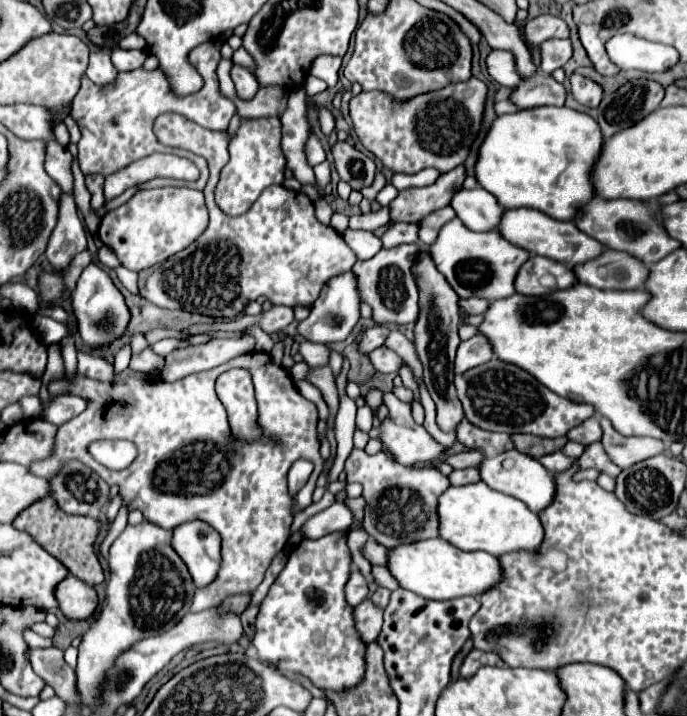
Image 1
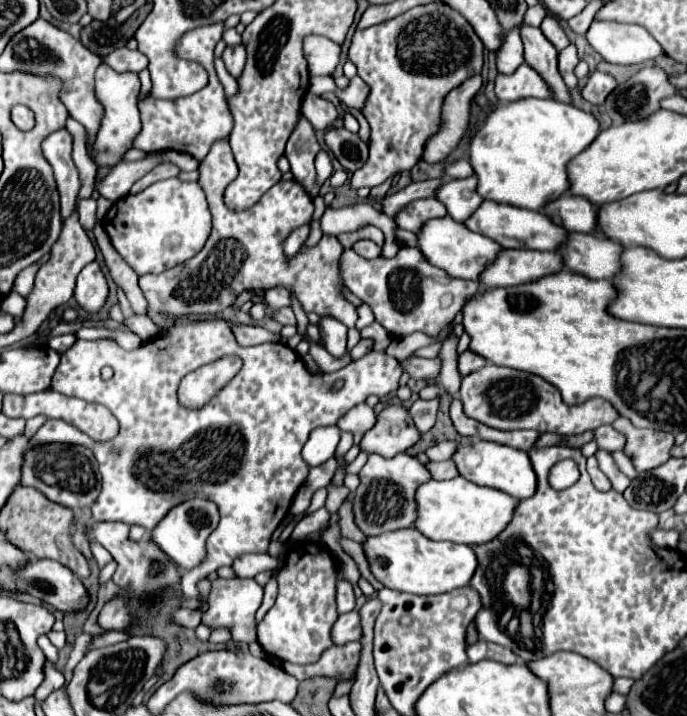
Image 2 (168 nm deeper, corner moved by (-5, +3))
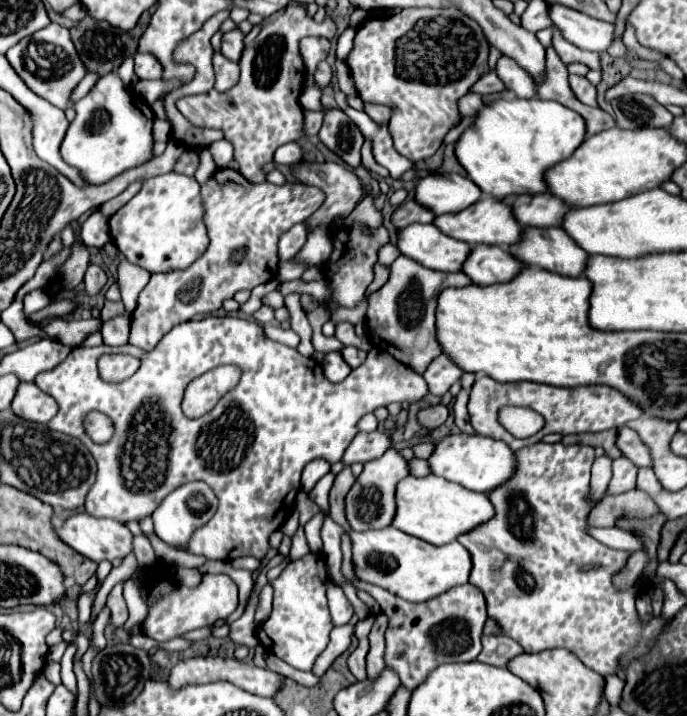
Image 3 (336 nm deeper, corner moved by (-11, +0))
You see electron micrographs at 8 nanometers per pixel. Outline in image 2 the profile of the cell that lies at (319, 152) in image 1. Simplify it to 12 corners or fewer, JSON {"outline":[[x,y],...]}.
{"outline":[[328,153],[316,157],[316,183],[322,185],[332,175]]}

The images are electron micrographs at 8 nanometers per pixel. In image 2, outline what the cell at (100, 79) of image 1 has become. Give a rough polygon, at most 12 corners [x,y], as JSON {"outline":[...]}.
{"outline":[[96,69],[104,119],[96,165],[114,165],[140,131],[140,79]]}

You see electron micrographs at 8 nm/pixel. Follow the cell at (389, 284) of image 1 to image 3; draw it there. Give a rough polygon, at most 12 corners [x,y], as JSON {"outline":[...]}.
{"outline":[[398,256],[368,298],[370,342],[424,374],[436,298],[472,284]]}

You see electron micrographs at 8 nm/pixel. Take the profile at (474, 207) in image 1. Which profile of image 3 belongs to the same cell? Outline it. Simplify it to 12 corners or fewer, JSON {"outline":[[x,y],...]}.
{"outline":[[460,174],[420,178],[414,200],[436,216],[464,210],[480,188]]}

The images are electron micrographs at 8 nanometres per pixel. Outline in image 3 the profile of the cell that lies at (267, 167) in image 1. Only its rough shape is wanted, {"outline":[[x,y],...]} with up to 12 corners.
{"outline":[[290,2],[246,34],[240,82],[180,98],[220,128],[248,182],[304,136],[304,36],[332,38]]}

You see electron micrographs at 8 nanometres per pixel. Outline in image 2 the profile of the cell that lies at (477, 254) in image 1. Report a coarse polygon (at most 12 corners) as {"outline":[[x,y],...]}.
{"outline":[[430,219],[418,247],[450,277],[478,275],[502,251],[498,243],[454,223]]}

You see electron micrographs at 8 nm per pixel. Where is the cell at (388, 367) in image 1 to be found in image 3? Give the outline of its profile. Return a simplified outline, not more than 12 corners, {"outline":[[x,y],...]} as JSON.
{"outline":[[444,354],[424,372],[432,394],[444,396],[464,372]]}

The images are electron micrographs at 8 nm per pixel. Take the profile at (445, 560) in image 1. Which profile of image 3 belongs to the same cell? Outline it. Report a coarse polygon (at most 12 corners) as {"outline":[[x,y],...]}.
{"outline":[[396,528],[348,532],[354,574],[408,602],[466,584],[470,554]]}

